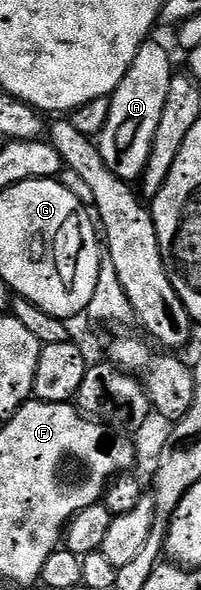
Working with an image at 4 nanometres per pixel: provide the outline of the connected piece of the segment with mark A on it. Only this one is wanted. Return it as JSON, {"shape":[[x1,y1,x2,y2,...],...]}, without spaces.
{"shape":[[155,40,146,41,138,48,122,84,118,84,110,96,110,120,106,120,98,145,106,167,124,182,132,184,143,179,144,169,150,160,154,132,158,132,158,120,162,120,162,108,166,108,173,73,172,58,167,48]]}

